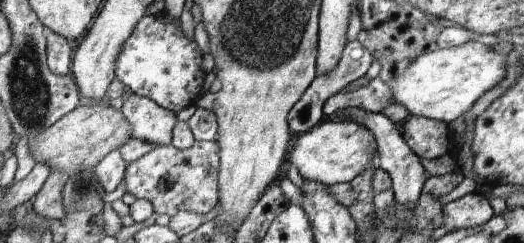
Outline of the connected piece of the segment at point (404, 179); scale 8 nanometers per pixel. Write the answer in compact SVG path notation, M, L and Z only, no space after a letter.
M347 107L337 111L335 114L343 114L344 119L351 119L351 121L356 118L357 123L372 132L377 143L379 167L387 171L391 177L395 200L409 207L417 204L423 193L422 190L427 179L426 172L420 158L412 152L409 145L404 141L399 127L400 125L391 121L382 112L373 113L363 107Z

